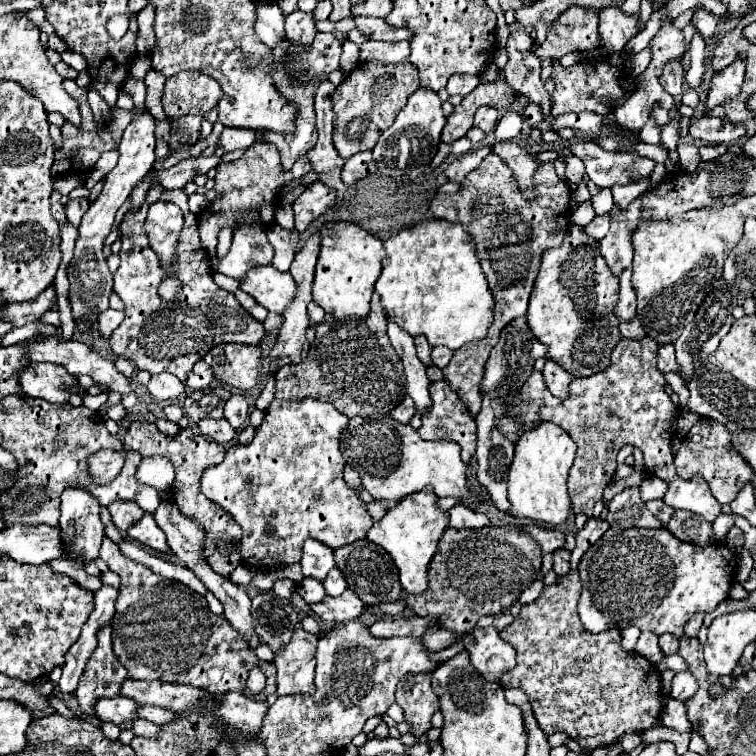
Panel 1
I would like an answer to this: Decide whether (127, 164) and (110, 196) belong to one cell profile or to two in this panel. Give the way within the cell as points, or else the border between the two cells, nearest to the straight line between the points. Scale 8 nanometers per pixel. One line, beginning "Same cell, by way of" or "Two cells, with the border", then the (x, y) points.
Same cell, by way of (117, 175)

